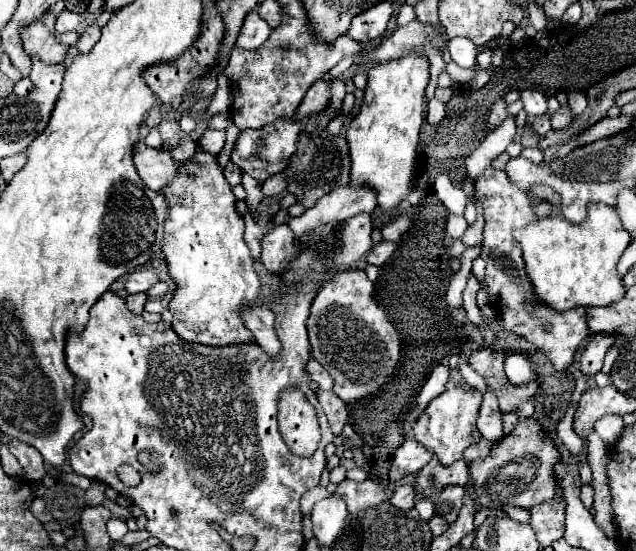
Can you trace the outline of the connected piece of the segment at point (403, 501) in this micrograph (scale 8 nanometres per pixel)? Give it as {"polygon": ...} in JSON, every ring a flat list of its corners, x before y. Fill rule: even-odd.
{"polygon":[[404,483,396,489,396,493,392,495,390,503,396,505,398,509,412,509,414,507,414,499,416,499,416,489,414,489,414,483]]}

